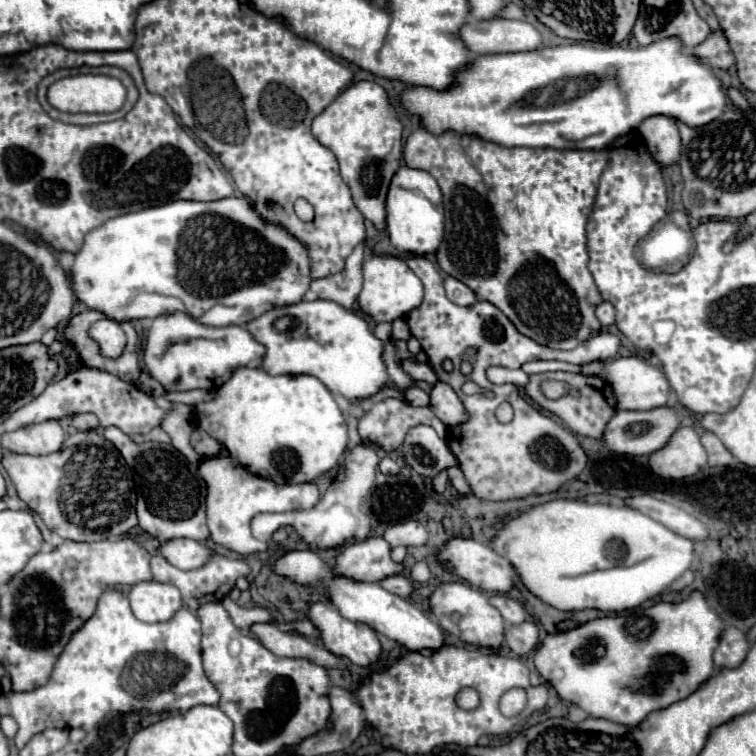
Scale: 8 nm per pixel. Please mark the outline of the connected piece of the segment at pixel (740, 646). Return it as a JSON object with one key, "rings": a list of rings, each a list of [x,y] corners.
{"rings":[[[728,627],[724,631],[724,639],[720,639],[720,647],[716,647],[714,651],[716,671],[726,667],[738,667],[748,655],[748,649],[750,645],[746,641],[746,635],[736,627]]]}

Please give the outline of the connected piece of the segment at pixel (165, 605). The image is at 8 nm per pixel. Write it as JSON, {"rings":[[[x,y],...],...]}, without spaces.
{"rings":[[[142,581],[132,585],[128,599],[134,617],[144,623],[168,621],[182,607],[180,591],[170,583],[158,581]]]}

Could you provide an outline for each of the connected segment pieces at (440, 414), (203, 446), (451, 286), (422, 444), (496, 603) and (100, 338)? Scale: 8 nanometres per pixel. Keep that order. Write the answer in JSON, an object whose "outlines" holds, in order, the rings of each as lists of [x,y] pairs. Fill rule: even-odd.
{"outlines":[[[[434,383],[432,391],[430,391],[430,409],[432,413],[448,427],[462,423],[464,419],[468,419],[458,395],[452,391],[452,387],[448,387],[446,383]]],[[[194,429],[192,431],[192,447],[202,455],[202,457],[212,457],[218,453],[218,449],[222,447],[216,439],[212,439],[206,431]]],[[[446,277],[444,279],[444,289],[446,289],[448,299],[452,299],[452,303],[456,303],[456,305],[464,305],[466,307],[466,305],[476,303],[474,291],[468,285],[464,285],[462,281],[458,281],[456,277]]],[[[416,425],[406,433],[402,453],[406,463],[424,477],[436,477],[442,469],[458,465],[446,441],[428,425]]],[[[500,593],[492,595],[490,603],[492,603],[492,607],[496,607],[500,611],[506,625],[516,625],[516,623],[526,621],[526,609],[508,595],[500,595]]],[[[100,319],[92,323],[88,329],[88,335],[98,343],[100,355],[108,359],[118,359],[126,347],[126,333],[116,321],[110,321],[110,319]]]]}

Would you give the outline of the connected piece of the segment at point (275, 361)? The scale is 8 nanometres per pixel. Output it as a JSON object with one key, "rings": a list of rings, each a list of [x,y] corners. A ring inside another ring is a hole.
{"rings":[[[318,299],[318,301],[300,301],[300,303],[294,303],[292,307],[274,307],[272,311],[266,311],[264,315],[252,319],[246,325],[246,329],[248,329],[248,333],[258,343],[262,343],[266,347],[266,355],[262,357],[262,369],[266,373],[270,373],[270,375],[302,375],[302,373],[314,375],[332,393],[340,393],[340,395],[344,395],[350,401],[366,399],[368,395],[374,395],[388,381],[388,373],[386,373],[386,367],[384,367],[384,361],[382,361],[382,349],[380,349],[382,347],[382,341],[378,341],[372,335],[372,331],[370,331],[370,327],[368,327],[368,323],[366,323],[364,317],[360,317],[360,315],[356,315],[352,311],[346,311],[344,307],[340,307],[334,301],[320,301]],[[278,317],[296,319],[298,321],[298,327],[296,327],[296,323],[292,323],[284,333],[278,333],[274,329],[274,321]]]}

